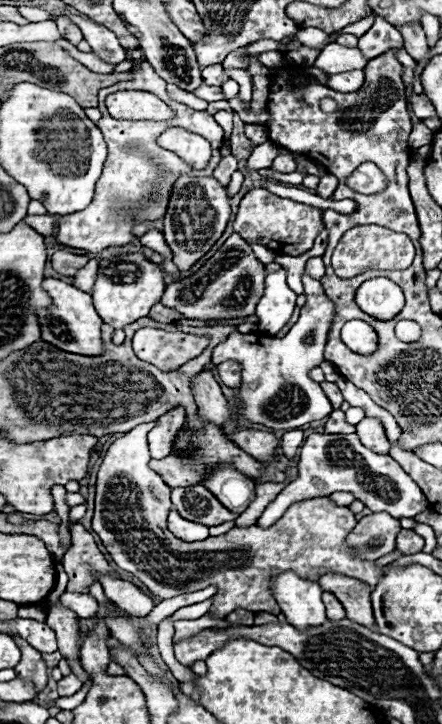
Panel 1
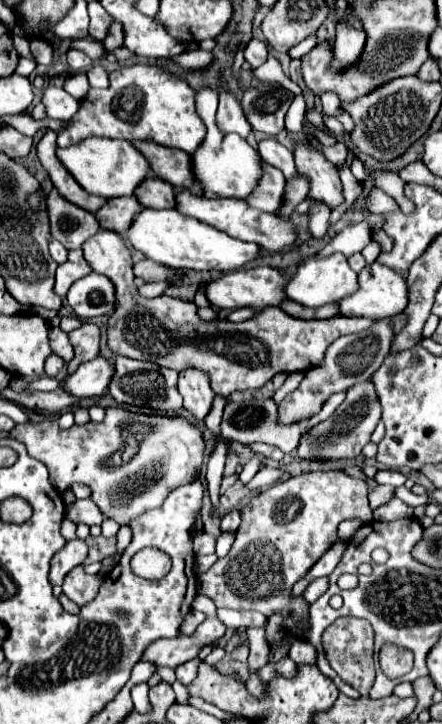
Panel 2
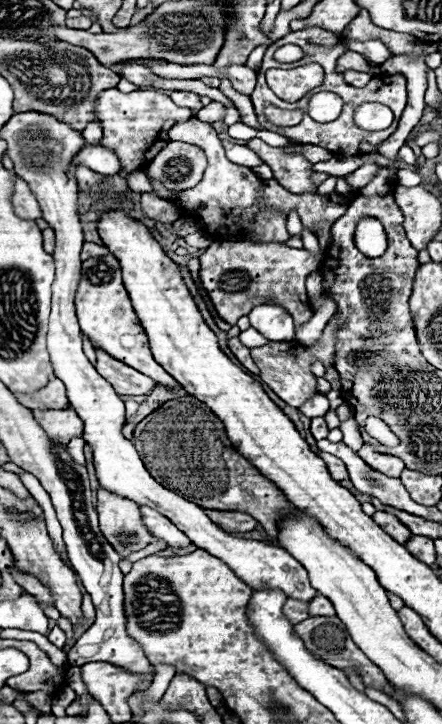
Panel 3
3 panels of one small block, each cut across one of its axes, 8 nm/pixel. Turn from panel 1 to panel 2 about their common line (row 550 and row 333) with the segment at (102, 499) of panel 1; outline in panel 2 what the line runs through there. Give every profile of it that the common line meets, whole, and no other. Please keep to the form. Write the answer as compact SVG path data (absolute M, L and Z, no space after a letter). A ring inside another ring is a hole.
M150 298L150 300L138 300L136 310L126 314L122 320L118 320L118 304L116 312L108 320L108 346L114 354L134 358L134 360L148 360L156 362L158 366L172 368L176 372L198 368L210 378L210 386L220 396L230 396L236 390L256 390L258 386L264 386L272 376L286 372L302 372L308 368L314 368L322 362L326 348L344 334L354 334L370 328L374 320L366 318L348 318L348 316L336 316L330 320L298 320L294 316L288 316L280 308L268 308L256 318L244 320L244 322L230 322L230 320L210 320L204 322L196 314L194 302L182 302L178 298Z

